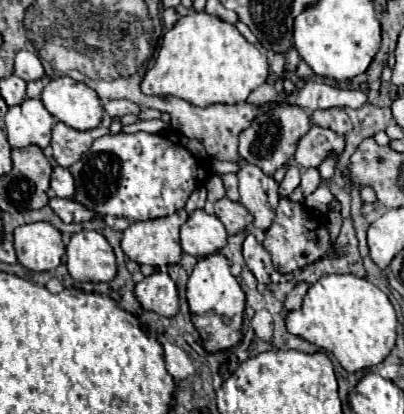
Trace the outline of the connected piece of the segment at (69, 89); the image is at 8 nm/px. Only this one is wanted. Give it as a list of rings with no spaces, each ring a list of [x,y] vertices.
[[[72,78],[50,80],[42,90],[42,102],[56,120],[74,130],[92,130],[104,116],[98,94]]]

